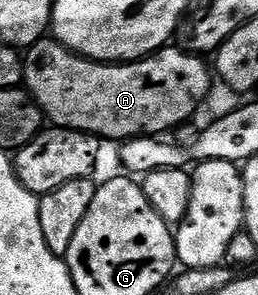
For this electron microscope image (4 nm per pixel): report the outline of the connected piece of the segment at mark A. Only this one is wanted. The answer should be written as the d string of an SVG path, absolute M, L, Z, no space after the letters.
M46 37L28 48L23 59L23 83L40 107L42 116L54 127L86 131L105 141L124 141L141 136L161 137L166 134L164 131L172 132L192 120L197 107L209 94L211 67L205 62L202 56L190 55L188 51L182 51L180 46L166 45L160 51L131 63L99 63L76 55L62 43Z

